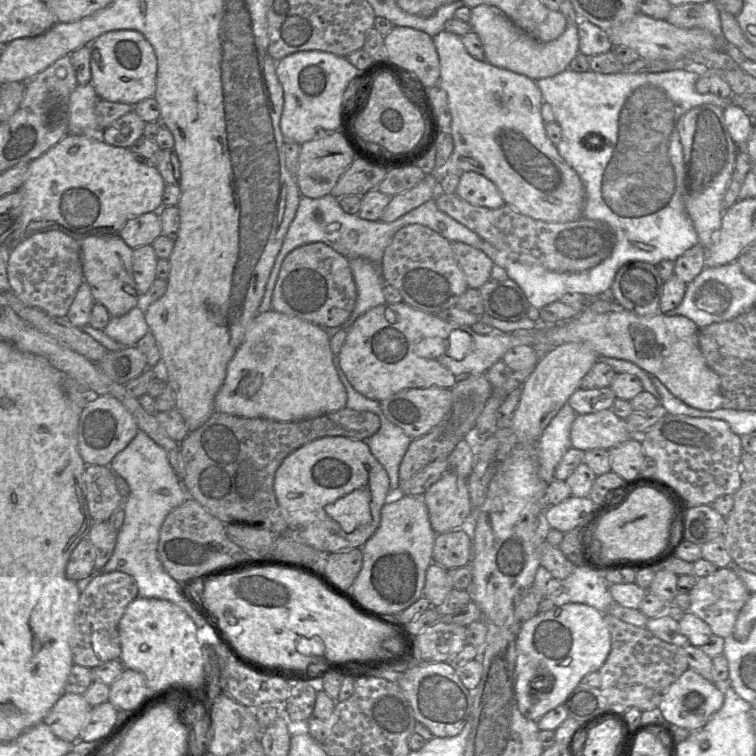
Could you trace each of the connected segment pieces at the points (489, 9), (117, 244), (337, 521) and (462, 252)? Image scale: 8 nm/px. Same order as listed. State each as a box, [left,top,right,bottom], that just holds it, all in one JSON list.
[[469,4,579,80],[80,233,145,317],[274,437,391,553],[451,242,494,289]]

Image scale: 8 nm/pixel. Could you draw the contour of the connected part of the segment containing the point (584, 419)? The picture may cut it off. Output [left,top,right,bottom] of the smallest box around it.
[570,409,632,451]

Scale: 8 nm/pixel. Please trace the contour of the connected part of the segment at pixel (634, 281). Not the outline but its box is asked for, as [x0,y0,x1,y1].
[608,261,663,316]

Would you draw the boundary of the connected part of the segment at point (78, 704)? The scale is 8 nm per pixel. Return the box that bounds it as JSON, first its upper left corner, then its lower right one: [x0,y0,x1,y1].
[43,692,91,743]

